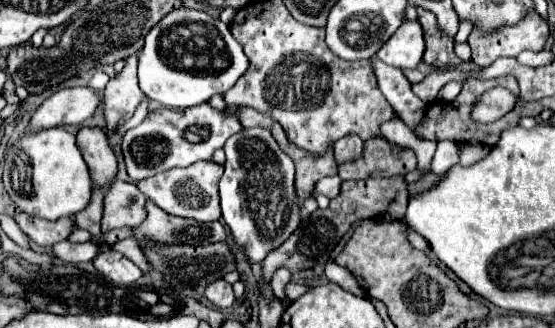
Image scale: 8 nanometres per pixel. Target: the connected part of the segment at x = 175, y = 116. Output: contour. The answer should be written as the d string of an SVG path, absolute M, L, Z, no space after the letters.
M208 103L182 111L160 107L148 113L138 127L132 127L124 133L122 155L128 177L140 181L172 167L188 167L196 161L210 161L212 153L224 147L226 139L238 131L242 131L242 125L234 115L224 115L222 111L212 109Z

